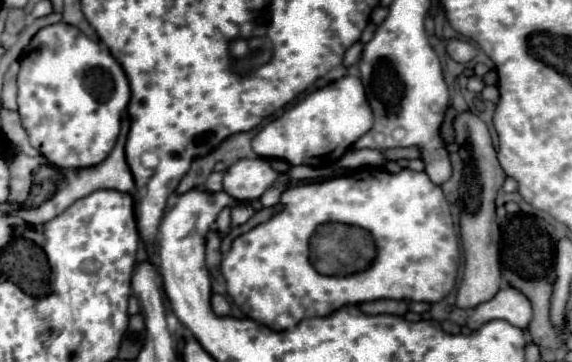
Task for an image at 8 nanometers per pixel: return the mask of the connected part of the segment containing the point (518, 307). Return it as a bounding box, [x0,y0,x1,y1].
[468,289,532,331]

